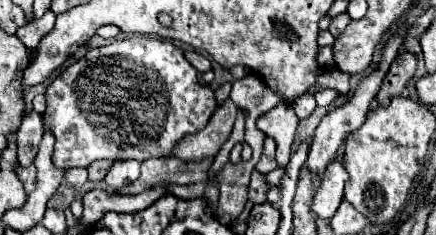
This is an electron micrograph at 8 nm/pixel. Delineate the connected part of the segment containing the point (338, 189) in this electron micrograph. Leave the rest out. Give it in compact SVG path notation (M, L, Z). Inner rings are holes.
M334 159L330 163L330 167L326 167L326 171L324 171L322 185L316 191L316 197L314 197L314 203L312 203L312 209L318 217L330 219L338 211L340 203L344 201L346 181L348 181L348 173L344 169L344 163Z

